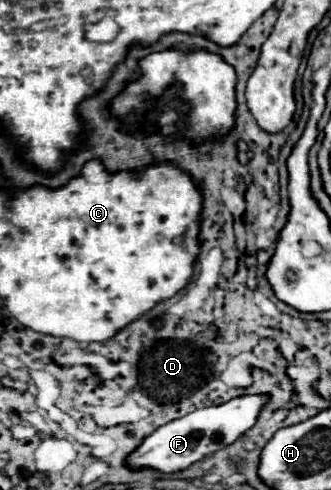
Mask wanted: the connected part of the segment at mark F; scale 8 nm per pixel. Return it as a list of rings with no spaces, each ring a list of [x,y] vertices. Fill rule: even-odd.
[[[245,394],[245,396],[231,398],[229,402],[219,404],[219,406],[195,410],[183,418],[177,418],[177,420],[157,428],[127,458],[127,464],[131,468],[155,468],[155,470],[161,470],[165,474],[185,470],[193,462],[233,444],[239,436],[243,436],[257,422],[257,416],[267,402],[269,402],[267,394]]]

